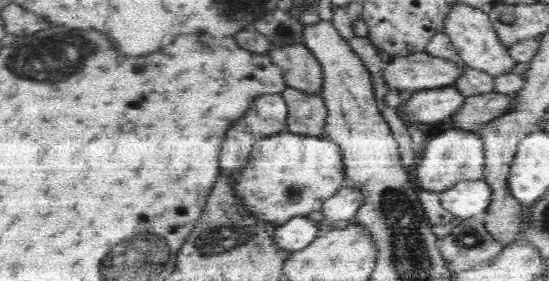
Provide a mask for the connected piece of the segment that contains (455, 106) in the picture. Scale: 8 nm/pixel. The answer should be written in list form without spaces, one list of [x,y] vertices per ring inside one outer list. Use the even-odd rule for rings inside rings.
[[[454,85],[414,92],[404,107],[399,109],[398,116],[403,123],[410,125],[437,124],[456,113],[464,99]]]

